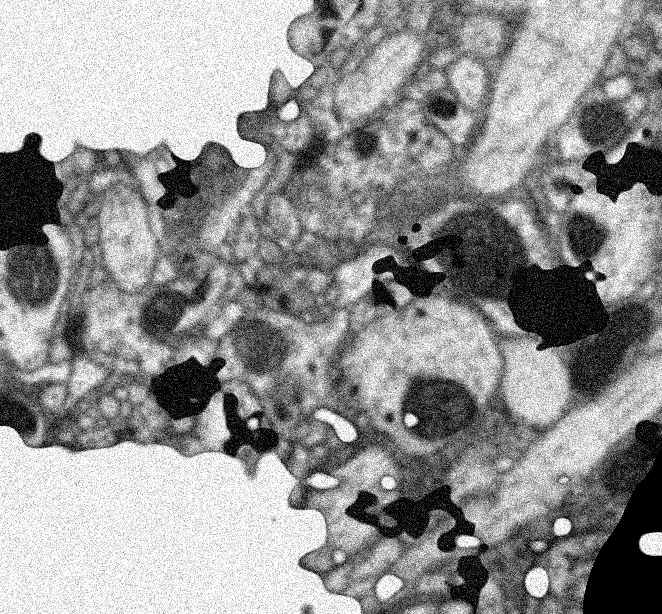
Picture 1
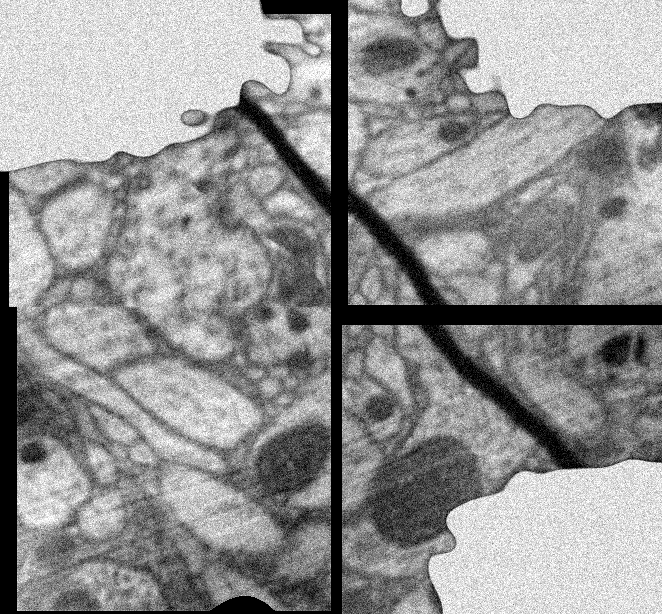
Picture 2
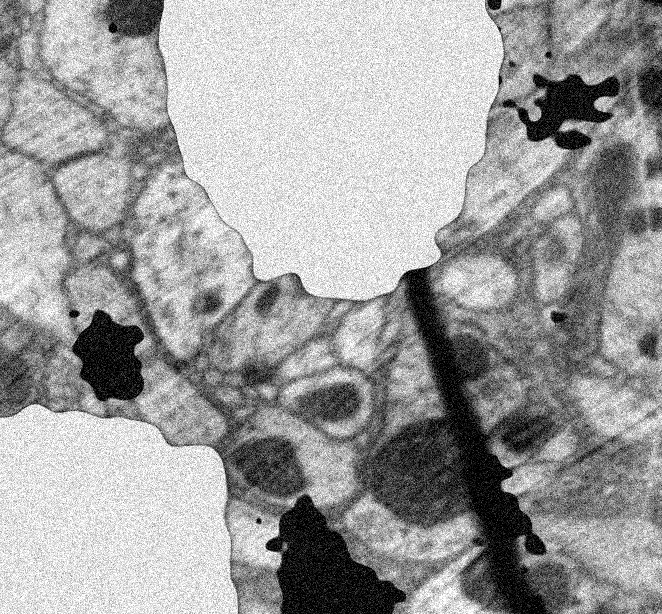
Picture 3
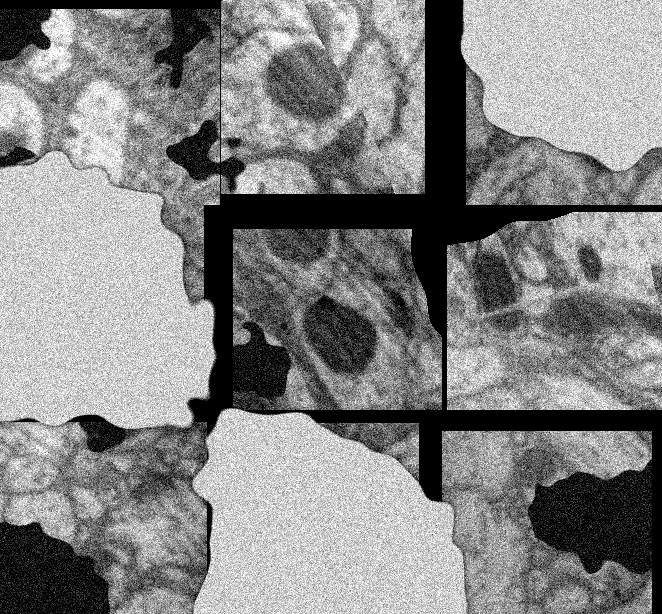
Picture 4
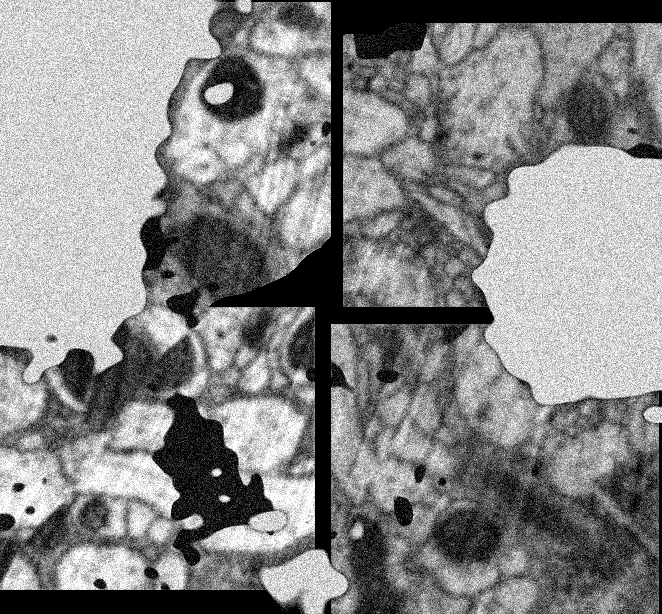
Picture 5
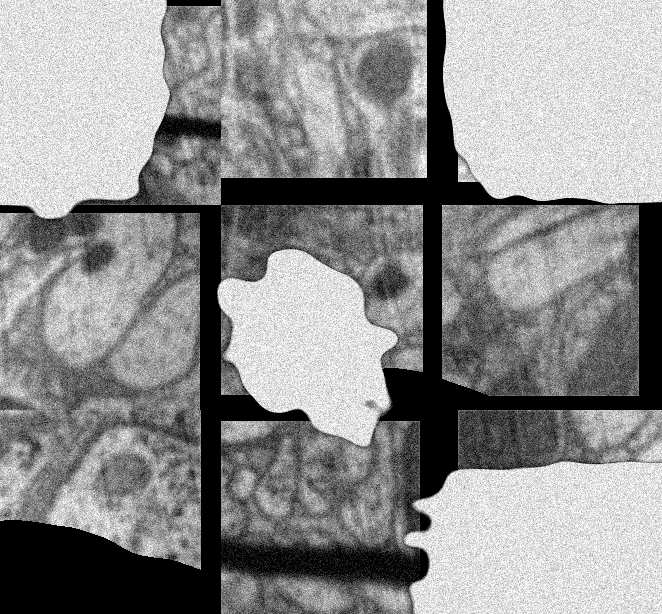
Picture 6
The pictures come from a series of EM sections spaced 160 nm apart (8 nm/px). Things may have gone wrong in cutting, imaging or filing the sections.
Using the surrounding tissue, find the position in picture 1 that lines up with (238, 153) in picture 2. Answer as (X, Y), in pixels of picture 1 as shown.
(134, 414)

